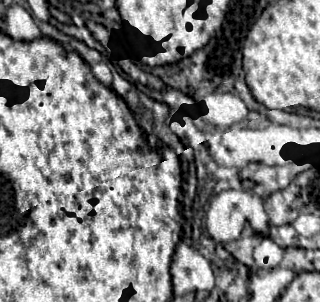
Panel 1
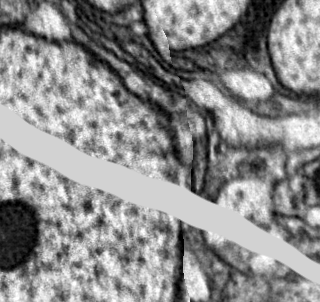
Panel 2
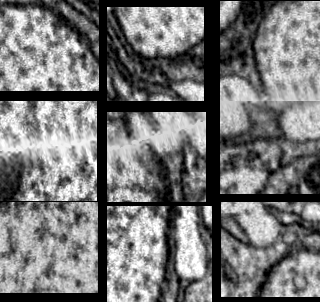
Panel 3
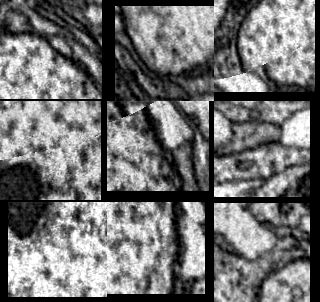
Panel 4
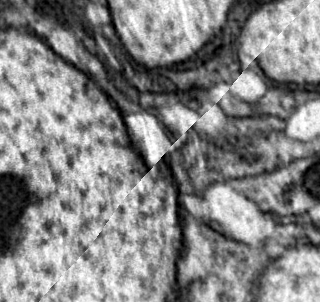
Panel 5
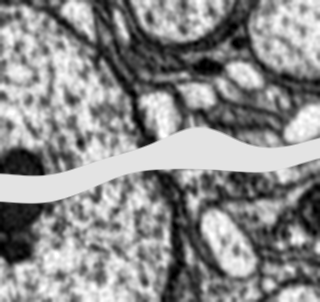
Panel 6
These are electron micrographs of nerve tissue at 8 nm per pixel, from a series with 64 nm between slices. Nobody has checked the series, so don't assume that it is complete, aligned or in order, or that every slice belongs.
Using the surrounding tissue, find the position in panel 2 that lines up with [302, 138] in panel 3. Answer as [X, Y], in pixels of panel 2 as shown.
[307, 143]

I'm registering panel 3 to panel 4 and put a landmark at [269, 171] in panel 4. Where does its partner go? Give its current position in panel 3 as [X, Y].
[275, 160]

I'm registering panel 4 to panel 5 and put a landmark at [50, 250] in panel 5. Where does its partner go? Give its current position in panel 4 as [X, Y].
[78, 236]

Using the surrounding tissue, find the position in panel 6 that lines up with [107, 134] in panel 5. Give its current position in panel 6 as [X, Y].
[119, 122]

